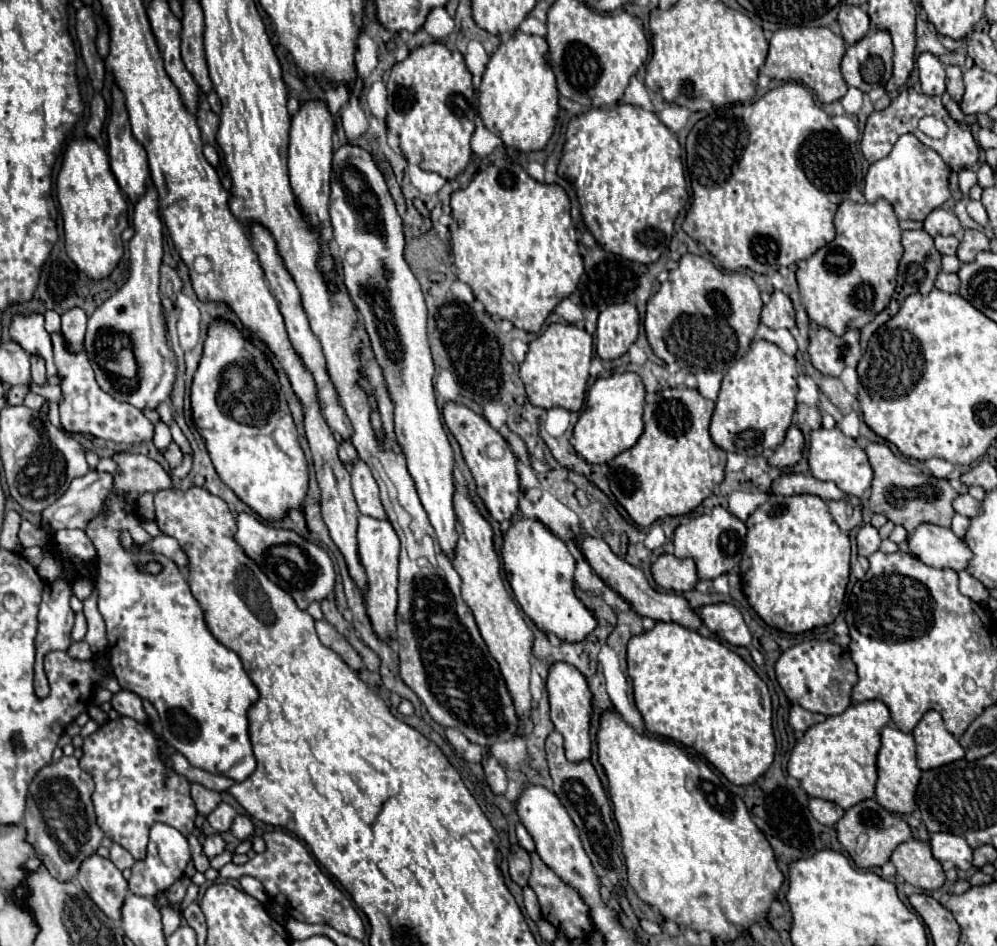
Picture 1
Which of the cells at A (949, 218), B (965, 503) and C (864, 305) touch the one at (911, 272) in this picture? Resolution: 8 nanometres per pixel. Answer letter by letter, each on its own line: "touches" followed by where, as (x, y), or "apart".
A: touches (928, 232)
B: apart
C: touches (895, 280)

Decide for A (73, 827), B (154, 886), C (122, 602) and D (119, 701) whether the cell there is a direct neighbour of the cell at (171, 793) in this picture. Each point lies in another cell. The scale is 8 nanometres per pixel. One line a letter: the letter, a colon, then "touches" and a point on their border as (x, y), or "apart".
A: touches (90, 796)
B: touches (149, 834)
C: touches (164, 739)
D: touches (134, 718)

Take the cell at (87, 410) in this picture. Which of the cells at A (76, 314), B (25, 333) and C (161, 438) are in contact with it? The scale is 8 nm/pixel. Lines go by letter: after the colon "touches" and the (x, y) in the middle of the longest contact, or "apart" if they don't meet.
A: touches (69, 342)
B: touches (53, 354)
C: touches (153, 430)

